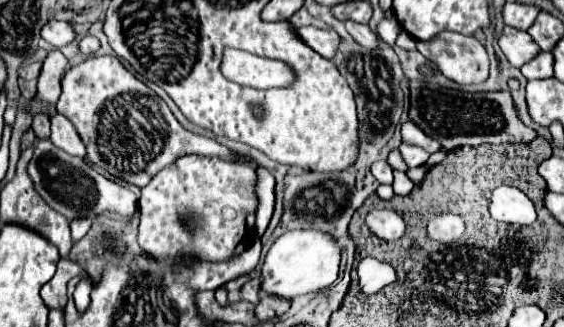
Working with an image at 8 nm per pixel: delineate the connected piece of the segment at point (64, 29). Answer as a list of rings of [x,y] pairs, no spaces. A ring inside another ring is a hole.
[[[51,20],[49,24],[45,24],[45,28],[41,30],[41,36],[43,40],[47,40],[51,46],[55,48],[61,48],[61,46],[67,46],[75,40],[75,30],[69,22],[59,22],[59,20]]]

